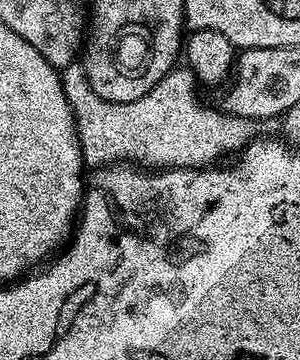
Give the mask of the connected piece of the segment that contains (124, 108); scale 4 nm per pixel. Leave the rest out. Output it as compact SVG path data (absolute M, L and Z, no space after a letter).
M75 62L61 69L62 89L64 98L68 98L70 109L74 115L74 125L78 131L78 141L82 147L82 159L91 169L104 168L108 164L133 162L138 166L145 166L150 170L164 168L197 168L210 166L221 158L225 152L237 153L255 139L255 121L245 120L239 116L231 116L225 110L217 112L214 108L202 104L198 97L199 81L189 66L176 66L144 98L136 98L136 102L108 102L100 98L88 86L86 71L81 63Z

